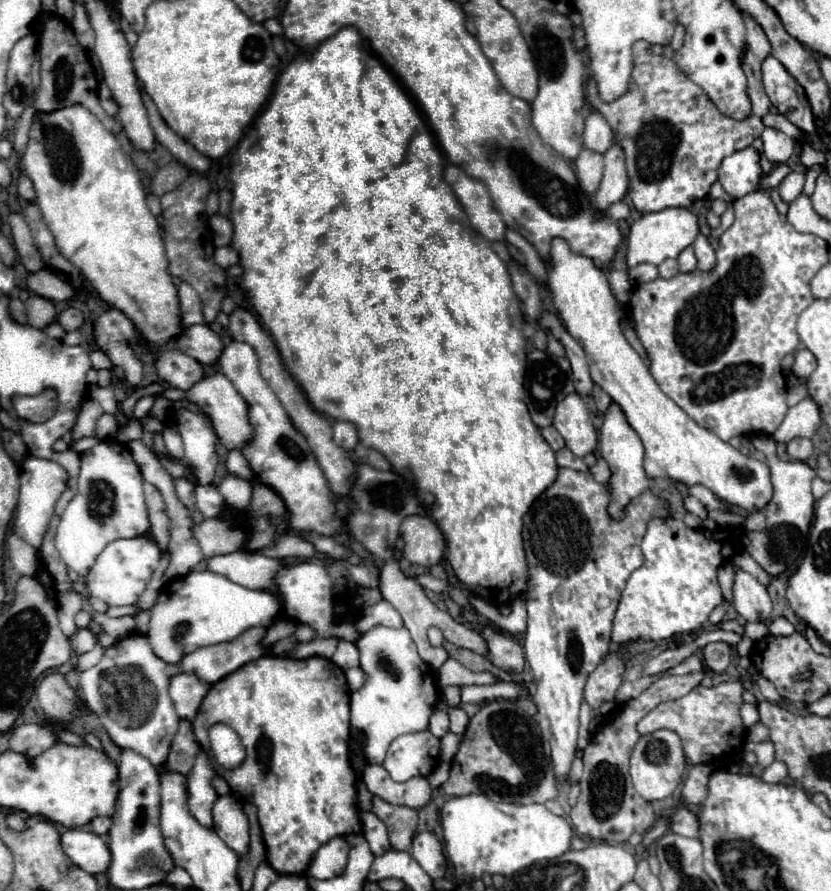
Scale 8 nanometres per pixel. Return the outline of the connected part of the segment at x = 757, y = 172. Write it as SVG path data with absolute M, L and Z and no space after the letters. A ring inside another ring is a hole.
M748 146L726 156L720 164L720 184L732 198L742 198L756 190L762 178L760 154Z

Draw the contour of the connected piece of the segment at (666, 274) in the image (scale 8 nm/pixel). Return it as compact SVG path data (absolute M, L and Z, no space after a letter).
M664 260L664 262L658 266L658 270L660 270L660 276L662 276L662 278L672 278L672 276L676 276L676 274L680 272L676 260Z

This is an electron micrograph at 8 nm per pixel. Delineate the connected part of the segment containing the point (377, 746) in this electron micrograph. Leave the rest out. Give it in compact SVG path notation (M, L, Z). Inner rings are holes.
M374 626L356 640L356 648L360 650L360 668L366 674L366 682L350 696L350 748L362 748L366 762L382 764L396 736L428 728L430 714L440 698L436 676L434 670L420 660L406 628Z

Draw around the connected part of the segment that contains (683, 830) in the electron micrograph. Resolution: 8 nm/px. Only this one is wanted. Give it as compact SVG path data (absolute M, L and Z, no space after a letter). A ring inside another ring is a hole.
M686 808L676 810L672 824L670 824L672 832L682 834L682 836L690 836L690 838L698 838L698 828L700 828L700 822L698 822L698 816L694 812L690 812Z

